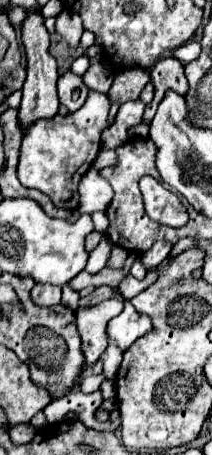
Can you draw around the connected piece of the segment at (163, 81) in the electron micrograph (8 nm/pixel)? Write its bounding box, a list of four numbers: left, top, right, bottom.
[143,56,187,122]

